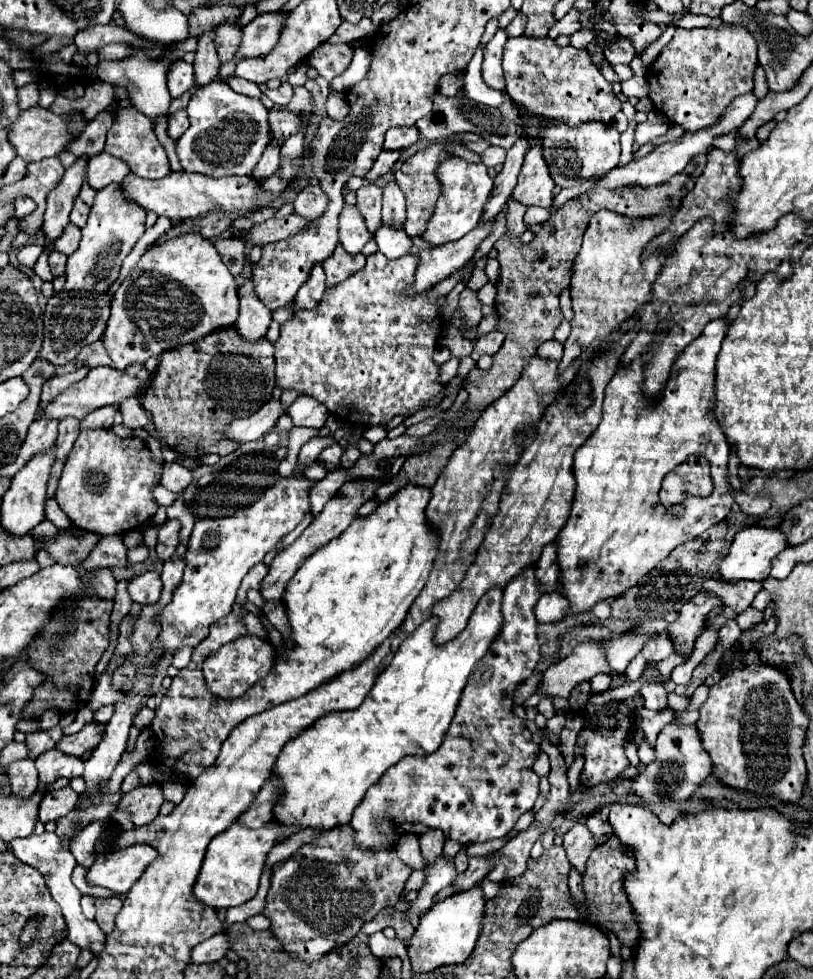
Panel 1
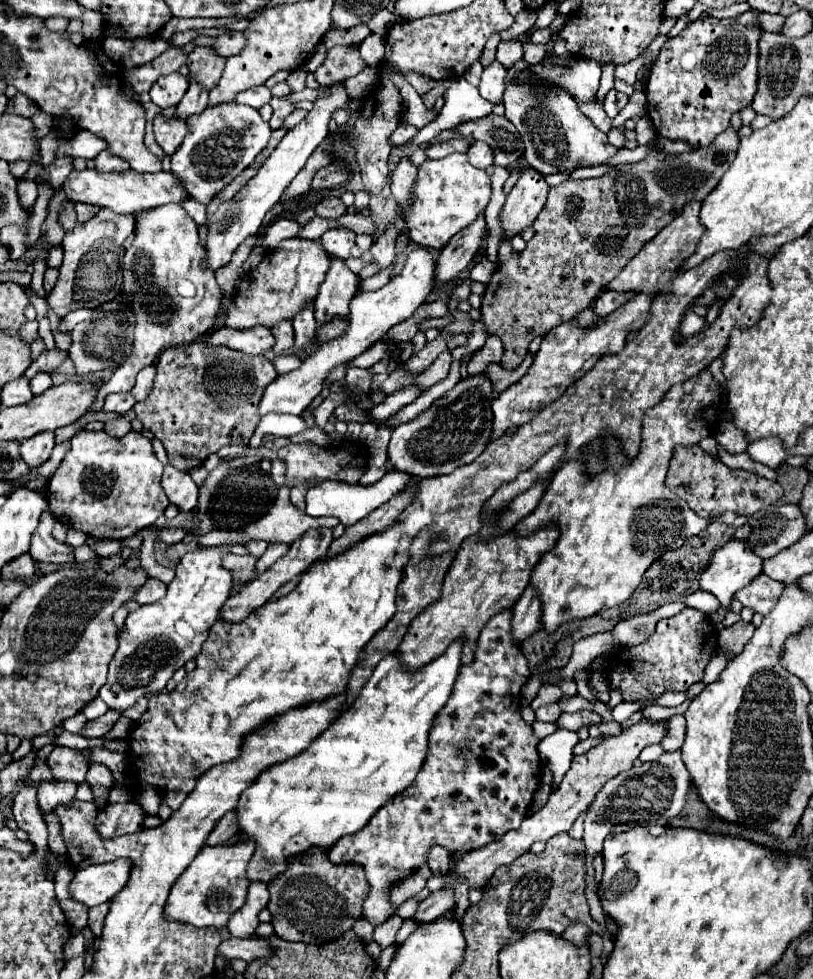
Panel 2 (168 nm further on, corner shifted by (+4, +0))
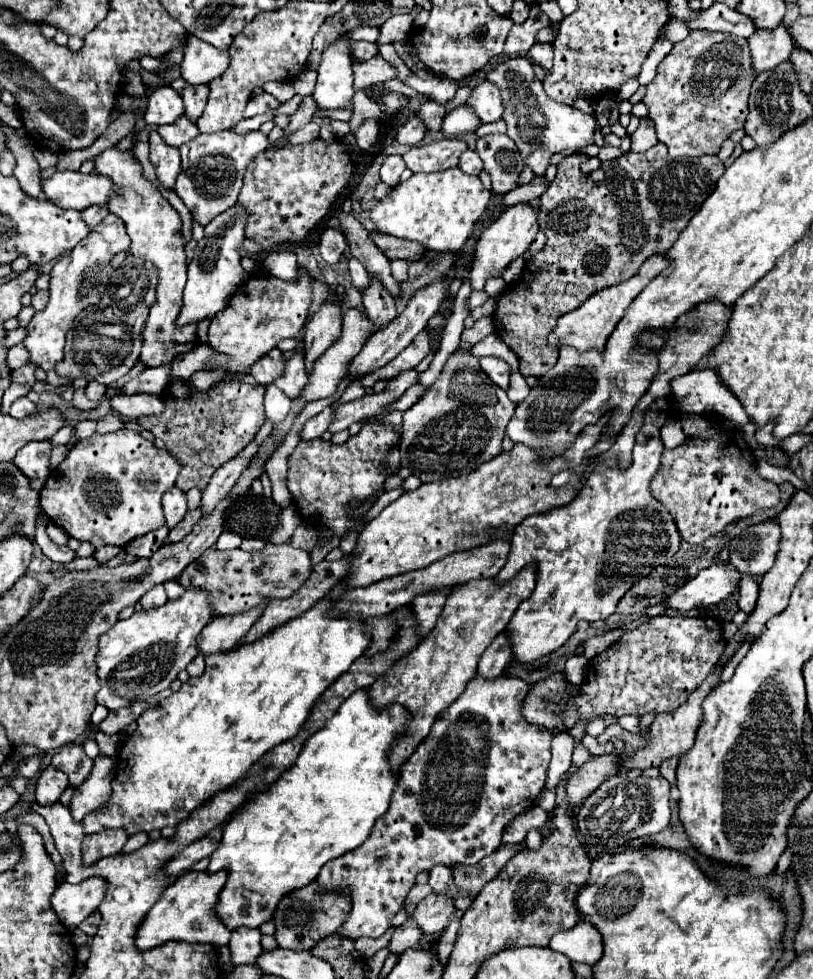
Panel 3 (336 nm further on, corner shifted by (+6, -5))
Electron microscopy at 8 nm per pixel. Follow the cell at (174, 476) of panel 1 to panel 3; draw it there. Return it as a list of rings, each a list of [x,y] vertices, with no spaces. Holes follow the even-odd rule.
[[[174,485],[172,489],[168,489],[164,493],[162,507],[164,507],[164,515],[166,515],[166,525],[172,529],[186,515],[186,511],[188,511],[186,493]]]

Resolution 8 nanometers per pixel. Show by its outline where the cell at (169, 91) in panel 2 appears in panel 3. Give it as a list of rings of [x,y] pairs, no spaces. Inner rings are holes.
[[[160,85],[148,97],[148,109],[144,121],[148,125],[166,125],[174,123],[182,115],[182,97],[170,85]]]

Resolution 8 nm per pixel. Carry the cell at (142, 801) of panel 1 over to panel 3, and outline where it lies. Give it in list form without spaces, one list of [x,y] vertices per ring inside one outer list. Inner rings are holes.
[[[104,829],[100,833],[86,835],[84,843],[82,843],[84,865],[90,865],[90,863],[98,861],[100,857],[120,853],[126,841],[128,841],[128,833],[124,829]]]

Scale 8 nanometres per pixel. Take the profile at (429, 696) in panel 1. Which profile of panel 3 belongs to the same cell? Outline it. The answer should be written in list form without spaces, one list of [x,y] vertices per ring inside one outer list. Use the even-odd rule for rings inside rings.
[[[360,689],[354,697],[348,697],[342,703],[342,709],[338,709],[334,721],[330,721],[326,729],[320,729],[314,737],[306,739],[302,753],[290,769],[286,769],[262,793],[258,791],[256,797],[246,799],[242,809],[238,807],[236,813],[232,813],[230,823],[222,827],[224,837],[220,847],[212,853],[208,865],[208,871],[230,871],[216,905],[218,917],[228,929],[242,925],[260,927],[264,921],[270,921],[282,893],[308,885],[330,859],[360,847],[368,839],[374,823],[384,817],[390,807],[390,799],[400,777],[400,771],[394,771],[390,765],[390,753],[394,743],[406,735],[410,723],[412,713],[404,705],[394,703],[384,709],[374,709],[368,689]]]

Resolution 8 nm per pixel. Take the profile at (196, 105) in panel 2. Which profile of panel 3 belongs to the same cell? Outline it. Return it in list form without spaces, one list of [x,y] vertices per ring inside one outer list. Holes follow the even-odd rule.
[[[184,115],[184,117],[178,117],[172,125],[162,125],[162,127],[158,127],[158,133],[160,133],[160,137],[162,137],[168,145],[180,147],[180,145],[184,145],[186,141],[194,139],[200,131],[198,131],[196,123],[190,121],[190,119]]]

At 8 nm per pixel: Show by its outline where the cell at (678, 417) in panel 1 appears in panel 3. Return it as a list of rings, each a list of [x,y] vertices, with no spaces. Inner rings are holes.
[[[658,399],[646,411],[644,425],[636,435],[632,465],[628,467],[628,471],[618,469],[617,459],[606,459],[594,469],[590,479],[586,481],[586,485],[582,487],[582,491],[572,503],[564,507],[554,507],[546,513],[530,515],[520,525],[516,525],[512,539],[510,539],[508,561],[498,573],[496,581],[500,583],[508,581],[524,565],[532,561],[538,563],[536,589],[530,595],[530,599],[522,601],[522,605],[516,609],[514,617],[510,619],[510,625],[506,627],[510,633],[512,651],[514,651],[516,661],[528,663],[528,661],[534,661],[542,655],[556,651],[576,631],[576,623],[580,619],[598,621],[598,619],[610,617],[612,613],[616,613],[618,601],[640,577],[646,577],[658,565],[666,565],[678,553],[682,537],[674,523],[674,517],[650,493],[650,481],[660,467],[660,455],[664,451],[660,429],[670,419],[670,415],[674,415],[674,407],[666,399]]]

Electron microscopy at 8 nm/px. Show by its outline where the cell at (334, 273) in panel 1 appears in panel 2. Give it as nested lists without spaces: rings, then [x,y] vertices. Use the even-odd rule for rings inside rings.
[[[332,260],[326,280],[320,286],[320,292],[314,300],[316,324],[332,322],[334,318],[348,316],[348,304],[358,292],[358,278],[342,260]]]

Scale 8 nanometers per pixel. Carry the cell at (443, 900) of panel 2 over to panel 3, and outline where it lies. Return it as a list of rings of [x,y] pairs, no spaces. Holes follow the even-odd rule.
[[[408,917],[408,921],[406,921],[404,925],[396,927],[388,949],[398,955],[398,953],[402,953],[402,951],[406,951],[406,949],[410,949],[410,947],[416,947],[420,939],[422,939],[420,927],[416,925],[416,921],[412,921],[412,917]]]

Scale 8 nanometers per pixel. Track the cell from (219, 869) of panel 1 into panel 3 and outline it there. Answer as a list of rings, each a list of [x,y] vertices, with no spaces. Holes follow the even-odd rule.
[[[186,871],[184,875],[180,875],[176,879],[176,883],[172,883],[162,893],[160,901],[146,915],[146,919],[138,931],[138,937],[136,937],[138,949],[156,947],[170,939],[182,939],[188,943],[212,943],[216,947],[228,945],[230,929],[226,929],[226,925],[222,925],[222,921],[218,921],[218,913],[216,913],[218,895],[224,889],[226,877],[228,877],[226,871],[216,871],[216,873]]]

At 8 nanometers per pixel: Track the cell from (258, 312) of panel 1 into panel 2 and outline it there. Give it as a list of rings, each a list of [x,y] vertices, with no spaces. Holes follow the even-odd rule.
[[[256,326],[252,330],[230,330],[230,328],[220,328],[218,332],[212,332],[210,336],[204,338],[206,344],[210,346],[228,346],[232,350],[256,356],[264,354],[266,350],[274,348],[276,340],[272,332],[264,326]]]

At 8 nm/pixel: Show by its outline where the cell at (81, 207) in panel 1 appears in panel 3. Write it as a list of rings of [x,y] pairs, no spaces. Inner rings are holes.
[[[90,207],[90,209],[84,209],[82,211],[82,219],[88,223],[90,229],[94,229],[110,211],[108,209],[102,209],[102,207]]]

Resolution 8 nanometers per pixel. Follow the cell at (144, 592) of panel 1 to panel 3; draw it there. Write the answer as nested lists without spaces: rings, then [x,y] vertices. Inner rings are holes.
[[[156,585],[154,589],[150,589],[150,591],[140,599],[140,605],[142,605],[144,609],[152,609],[152,607],[164,605],[166,601],[168,601],[168,597],[166,597],[164,587],[162,587],[162,585]]]

